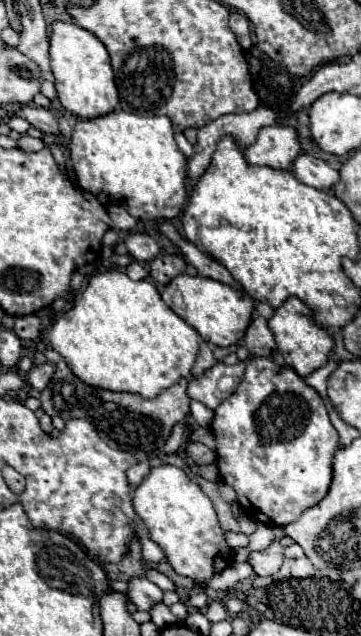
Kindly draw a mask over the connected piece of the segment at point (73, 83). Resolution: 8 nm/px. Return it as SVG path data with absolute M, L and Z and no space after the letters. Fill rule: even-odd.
M54 21L52 23L52 35L50 35L50 65L54 73L54 85L60 97L60 103L64 109L72 111L74 115L82 119L100 117L102 113L110 113L118 105L118 89L114 83L114 71L110 65L110 55L106 51L106 45L88 29L78 27L74 21Z

